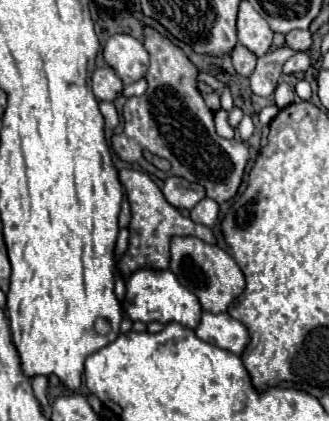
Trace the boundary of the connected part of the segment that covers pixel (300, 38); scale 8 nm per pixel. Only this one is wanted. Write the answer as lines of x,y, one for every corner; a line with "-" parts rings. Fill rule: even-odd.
294,30
286,34
286,46
292,50
306,50
312,46
312,34
308,30

